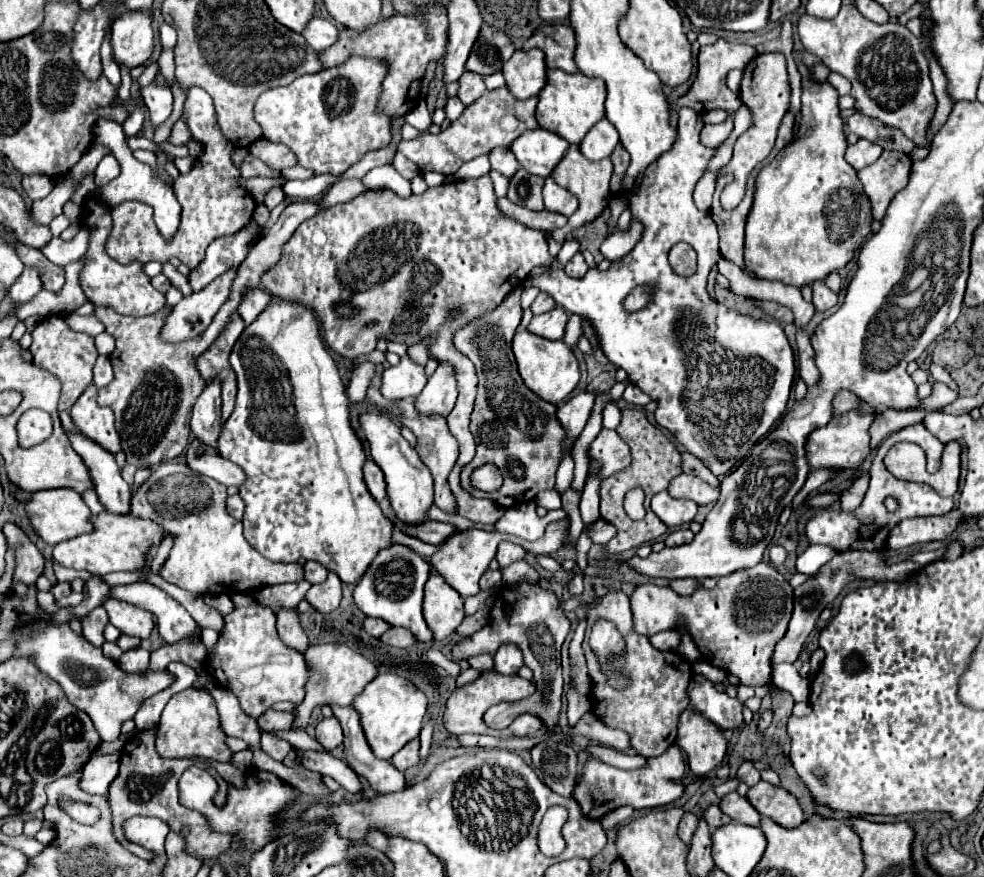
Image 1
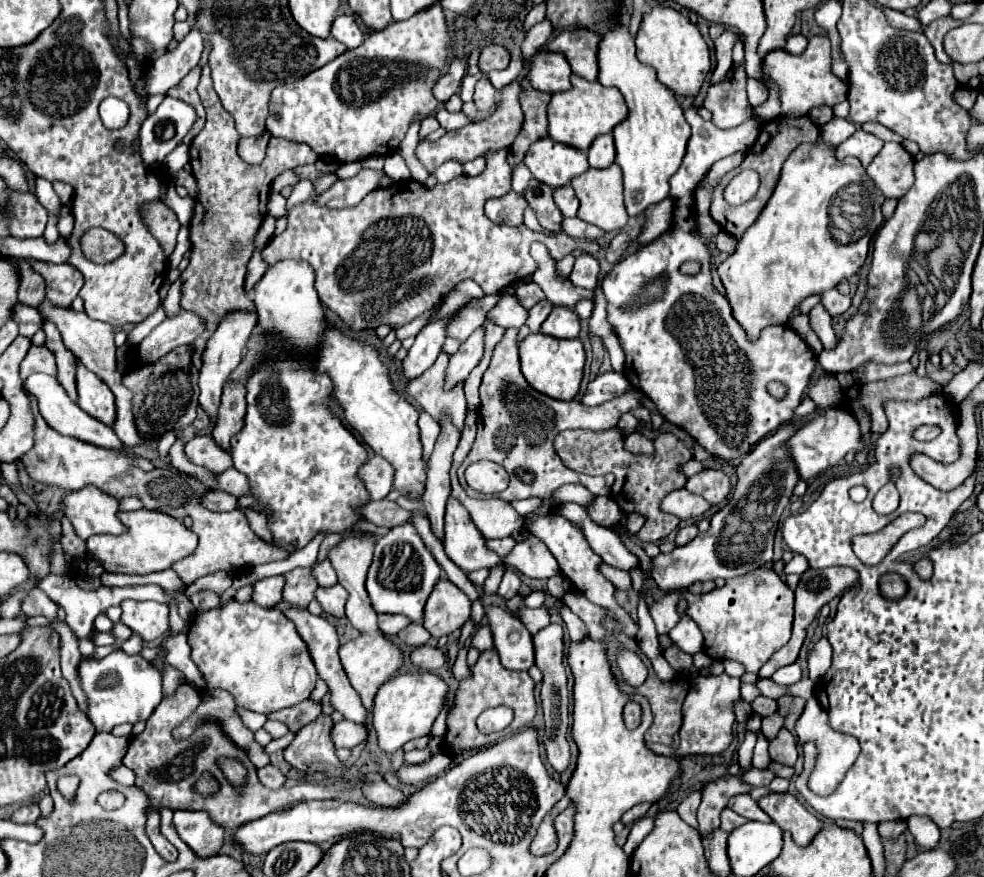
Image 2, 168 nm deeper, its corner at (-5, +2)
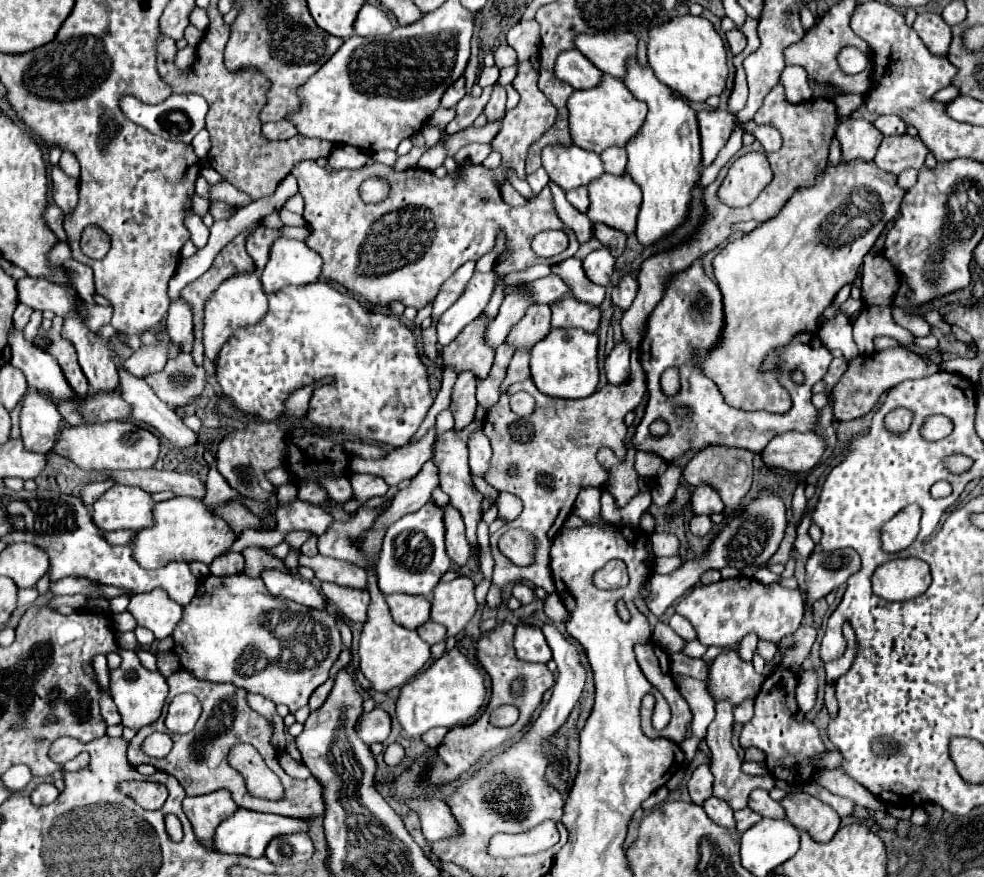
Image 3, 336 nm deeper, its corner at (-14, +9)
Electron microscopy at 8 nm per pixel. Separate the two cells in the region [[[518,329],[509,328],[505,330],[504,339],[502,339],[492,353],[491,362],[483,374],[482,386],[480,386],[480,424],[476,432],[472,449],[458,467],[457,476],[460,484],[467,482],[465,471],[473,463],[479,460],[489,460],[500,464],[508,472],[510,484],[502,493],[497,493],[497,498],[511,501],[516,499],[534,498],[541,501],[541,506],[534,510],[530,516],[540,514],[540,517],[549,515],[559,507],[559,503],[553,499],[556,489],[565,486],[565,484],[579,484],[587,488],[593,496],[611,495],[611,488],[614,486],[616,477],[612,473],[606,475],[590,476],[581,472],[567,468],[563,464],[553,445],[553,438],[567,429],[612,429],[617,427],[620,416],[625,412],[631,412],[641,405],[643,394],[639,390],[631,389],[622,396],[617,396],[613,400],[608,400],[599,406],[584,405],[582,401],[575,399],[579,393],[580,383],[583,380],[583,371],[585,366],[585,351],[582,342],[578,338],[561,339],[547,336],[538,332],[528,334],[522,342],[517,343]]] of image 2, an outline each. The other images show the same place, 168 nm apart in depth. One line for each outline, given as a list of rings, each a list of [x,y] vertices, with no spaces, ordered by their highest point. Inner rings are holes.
[[[518,329],[505,330],[502,339],[492,353],[491,362],[483,374],[480,386],[480,424],[476,432],[472,449],[458,467],[457,476],[460,484],[467,482],[465,471],[479,460],[489,460],[500,464],[508,472],[510,484],[497,498],[511,501],[516,499],[534,498],[541,501],[541,506],[530,516],[540,514],[540,517],[549,515],[559,507],[553,499],[556,489],[565,484],[579,484],[587,488],[593,496],[611,495],[616,477],[612,473],[590,476],[567,468],[563,464],[553,445],[553,438],[567,429],[612,429],[617,427],[620,416],[631,412],[641,405],[643,394],[639,390],[631,389],[622,396],[608,400],[599,406],[584,405],[582,401],[555,400],[548,395],[541,394],[526,382],[520,366],[519,345],[517,343]]]
[[[538,332],[528,334],[518,345],[522,374],[534,390],[555,398],[555,400],[575,399],[580,390],[585,366],[585,351],[578,338],[554,338]]]

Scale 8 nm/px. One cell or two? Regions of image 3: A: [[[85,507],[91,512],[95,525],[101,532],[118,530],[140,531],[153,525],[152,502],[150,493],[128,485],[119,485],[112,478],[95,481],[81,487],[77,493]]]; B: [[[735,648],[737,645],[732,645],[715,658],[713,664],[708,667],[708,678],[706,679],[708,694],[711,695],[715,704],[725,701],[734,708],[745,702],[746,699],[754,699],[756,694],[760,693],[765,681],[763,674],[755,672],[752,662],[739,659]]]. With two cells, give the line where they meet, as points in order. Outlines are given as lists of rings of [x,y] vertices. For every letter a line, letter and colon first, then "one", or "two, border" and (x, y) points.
A: two, border (115, 484), (92, 504), (91, 511)
B: one

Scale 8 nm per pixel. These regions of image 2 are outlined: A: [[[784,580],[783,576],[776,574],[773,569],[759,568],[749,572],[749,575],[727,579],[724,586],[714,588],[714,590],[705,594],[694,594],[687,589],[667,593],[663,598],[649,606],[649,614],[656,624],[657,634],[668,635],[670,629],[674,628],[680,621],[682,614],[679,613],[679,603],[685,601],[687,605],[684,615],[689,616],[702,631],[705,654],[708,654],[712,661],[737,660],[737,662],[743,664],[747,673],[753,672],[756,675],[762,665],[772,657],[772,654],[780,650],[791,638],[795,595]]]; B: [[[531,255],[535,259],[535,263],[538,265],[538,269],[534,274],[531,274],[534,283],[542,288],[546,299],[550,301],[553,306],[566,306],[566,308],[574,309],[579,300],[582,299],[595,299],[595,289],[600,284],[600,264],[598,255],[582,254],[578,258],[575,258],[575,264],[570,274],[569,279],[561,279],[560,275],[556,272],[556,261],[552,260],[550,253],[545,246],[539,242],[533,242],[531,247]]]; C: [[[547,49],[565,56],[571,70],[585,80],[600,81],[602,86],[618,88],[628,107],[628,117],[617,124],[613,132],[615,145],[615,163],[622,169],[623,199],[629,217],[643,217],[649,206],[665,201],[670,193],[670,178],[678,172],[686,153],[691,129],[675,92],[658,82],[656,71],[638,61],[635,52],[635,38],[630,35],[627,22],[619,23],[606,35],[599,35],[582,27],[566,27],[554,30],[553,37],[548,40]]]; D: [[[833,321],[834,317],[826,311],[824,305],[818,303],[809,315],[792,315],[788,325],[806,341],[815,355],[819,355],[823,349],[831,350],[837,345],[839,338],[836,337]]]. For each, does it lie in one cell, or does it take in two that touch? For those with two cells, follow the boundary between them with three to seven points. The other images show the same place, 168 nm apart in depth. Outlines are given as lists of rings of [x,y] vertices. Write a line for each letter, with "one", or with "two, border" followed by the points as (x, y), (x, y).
A: one
B: two, border (569, 278), (578, 287), (583, 287), (593, 292)
C: two, border (601, 35), (597, 52), (597, 80)
D: two, border (809, 315), (809, 324), (823, 348)

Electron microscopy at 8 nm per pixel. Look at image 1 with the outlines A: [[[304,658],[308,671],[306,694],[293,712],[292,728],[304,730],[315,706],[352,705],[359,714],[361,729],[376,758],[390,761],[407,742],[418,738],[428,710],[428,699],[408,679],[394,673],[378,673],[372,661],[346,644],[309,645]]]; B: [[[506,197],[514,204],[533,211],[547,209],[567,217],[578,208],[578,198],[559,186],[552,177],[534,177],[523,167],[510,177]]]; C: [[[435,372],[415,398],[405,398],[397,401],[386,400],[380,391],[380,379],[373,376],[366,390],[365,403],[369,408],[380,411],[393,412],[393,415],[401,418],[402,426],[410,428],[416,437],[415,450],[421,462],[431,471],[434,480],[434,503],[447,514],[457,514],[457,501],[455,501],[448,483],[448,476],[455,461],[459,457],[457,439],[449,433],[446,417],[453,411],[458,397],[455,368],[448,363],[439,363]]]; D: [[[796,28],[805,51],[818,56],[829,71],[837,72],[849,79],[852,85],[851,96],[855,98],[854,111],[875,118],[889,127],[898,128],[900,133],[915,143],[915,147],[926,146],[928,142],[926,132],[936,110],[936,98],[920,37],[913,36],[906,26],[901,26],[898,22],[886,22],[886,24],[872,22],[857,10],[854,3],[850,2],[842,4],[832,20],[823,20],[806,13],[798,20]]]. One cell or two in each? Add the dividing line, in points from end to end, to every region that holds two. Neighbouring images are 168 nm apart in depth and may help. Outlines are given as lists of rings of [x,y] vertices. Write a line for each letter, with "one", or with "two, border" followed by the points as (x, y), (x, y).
A: two, border (377, 672), (353, 699), (352, 704)
B: two, border (544, 179), (541, 188), (544, 208)
C: two, border (415, 398), (413, 404), (421, 413), (442, 414), (445, 417)
D: one

